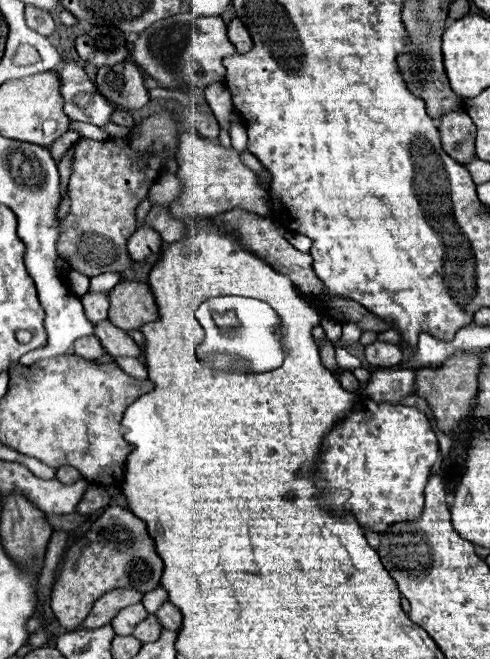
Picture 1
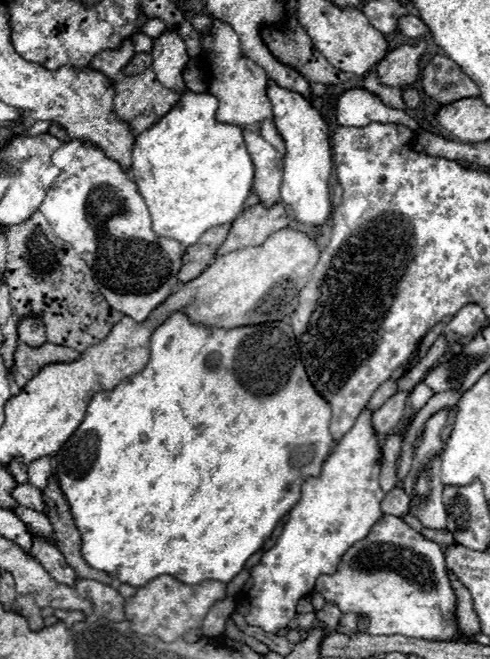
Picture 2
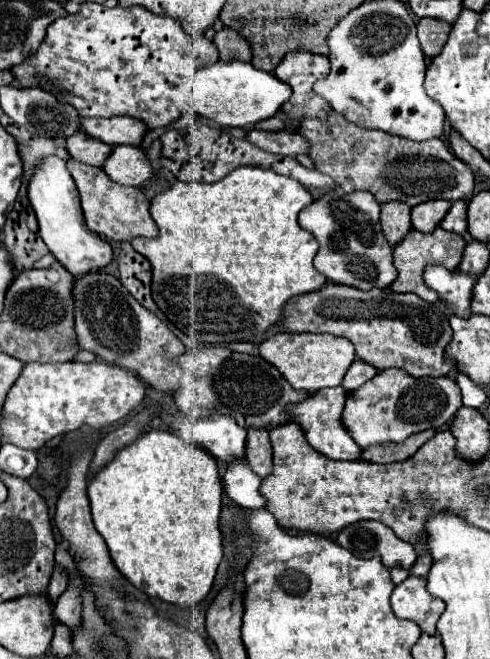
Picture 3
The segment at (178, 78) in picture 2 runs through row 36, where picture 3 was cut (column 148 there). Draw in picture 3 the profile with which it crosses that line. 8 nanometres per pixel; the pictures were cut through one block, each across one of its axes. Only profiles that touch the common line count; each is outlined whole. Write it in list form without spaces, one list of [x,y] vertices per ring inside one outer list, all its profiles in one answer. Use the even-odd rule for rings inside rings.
[[[116,146],[104,164],[104,172],[124,186],[142,186],[154,176],[146,152],[134,146]]]

